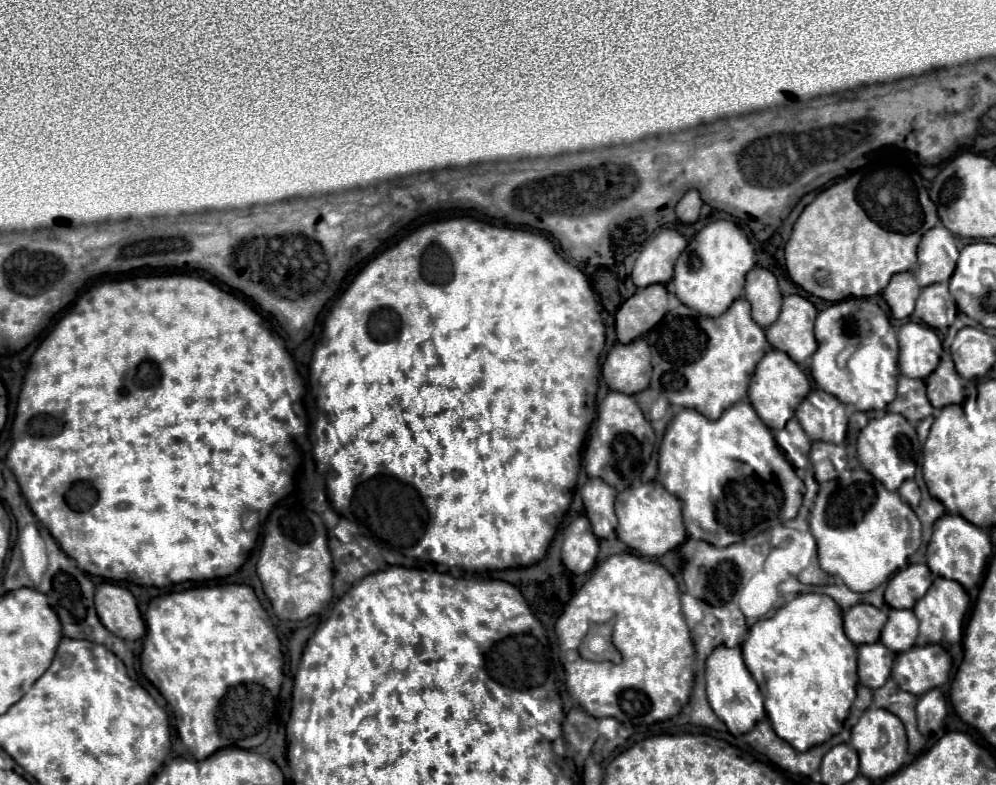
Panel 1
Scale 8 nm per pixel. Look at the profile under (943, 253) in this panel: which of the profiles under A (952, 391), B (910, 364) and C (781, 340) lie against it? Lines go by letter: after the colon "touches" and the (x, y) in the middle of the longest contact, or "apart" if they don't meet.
A: apart
B: apart
C: apart

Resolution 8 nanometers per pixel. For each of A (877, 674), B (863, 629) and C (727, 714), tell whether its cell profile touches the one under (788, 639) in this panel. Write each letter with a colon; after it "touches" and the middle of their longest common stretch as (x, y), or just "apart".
A: touches (857, 664)
B: touches (845, 632)
C: touches (755, 680)

